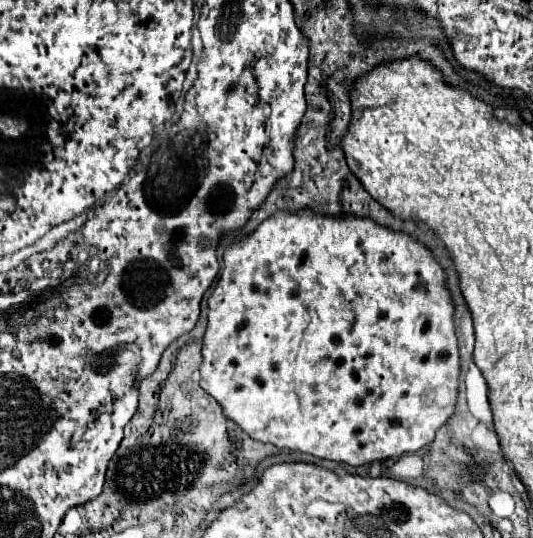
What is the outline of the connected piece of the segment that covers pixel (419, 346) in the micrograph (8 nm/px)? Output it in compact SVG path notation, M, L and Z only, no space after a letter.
M311 210L275 212L263 220L249 236L229 244L223 252L221 278L209 298L209 324L203 336L201 388L213 396L225 416L233 420L253 440L277 448L299 450L323 460L363 466L375 460L399 458L417 452L433 442L435 432L453 416L459 394L459 342L455 334L455 304L447 288L447 276L433 252L415 236L395 232L357 216L317 216Z

